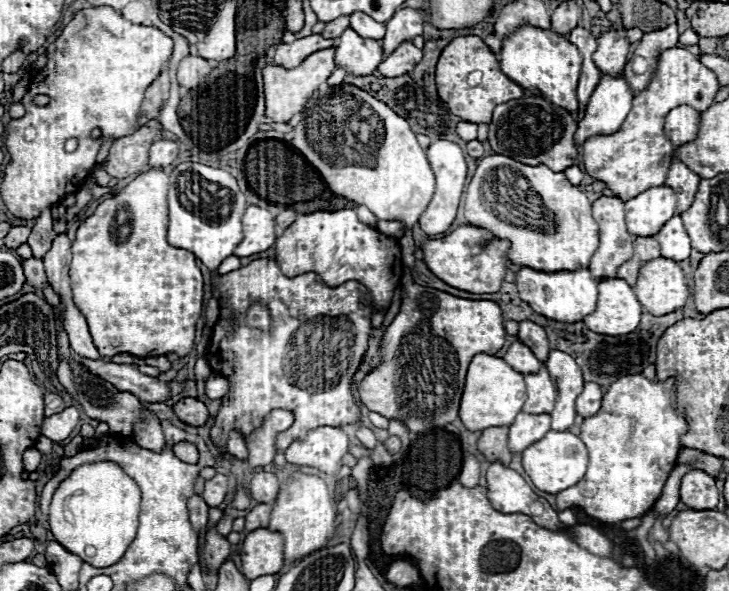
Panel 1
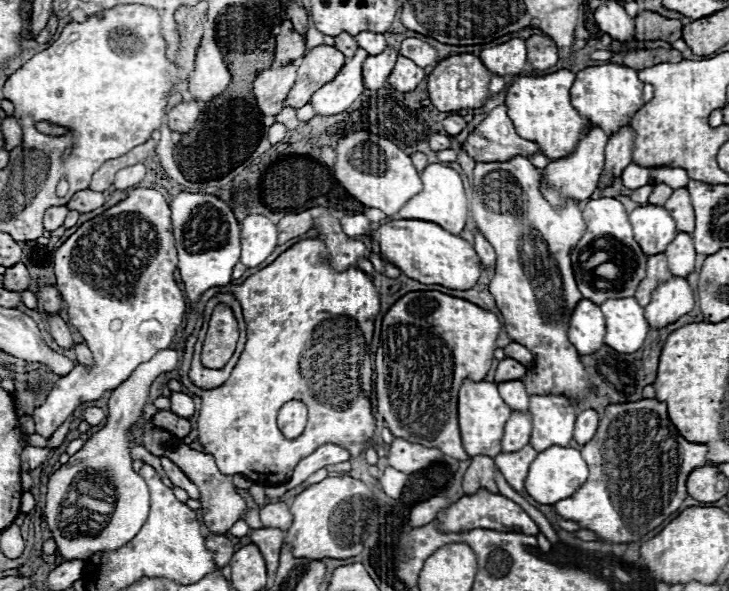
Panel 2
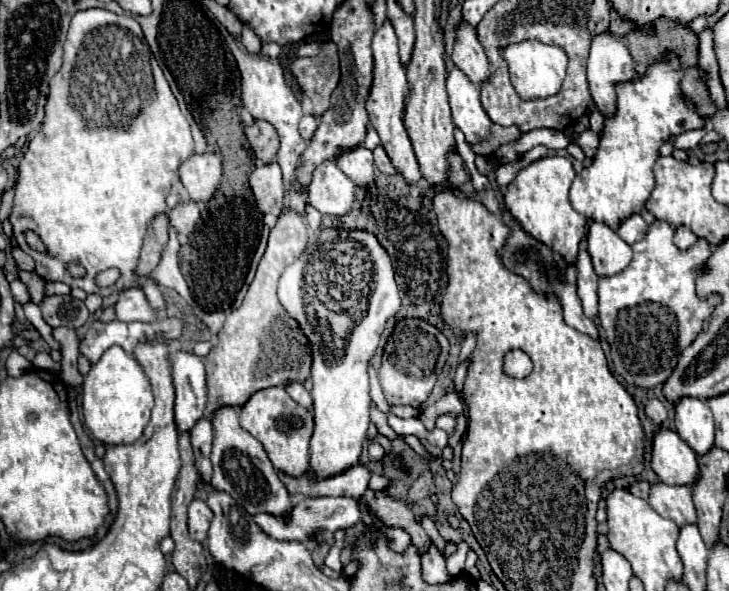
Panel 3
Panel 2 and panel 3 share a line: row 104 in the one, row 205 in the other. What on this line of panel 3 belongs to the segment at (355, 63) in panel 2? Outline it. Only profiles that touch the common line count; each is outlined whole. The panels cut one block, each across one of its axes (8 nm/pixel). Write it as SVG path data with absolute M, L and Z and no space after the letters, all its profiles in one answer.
M326 160L312 172L308 202L322 214L342 216L354 202L354 184L334 160Z

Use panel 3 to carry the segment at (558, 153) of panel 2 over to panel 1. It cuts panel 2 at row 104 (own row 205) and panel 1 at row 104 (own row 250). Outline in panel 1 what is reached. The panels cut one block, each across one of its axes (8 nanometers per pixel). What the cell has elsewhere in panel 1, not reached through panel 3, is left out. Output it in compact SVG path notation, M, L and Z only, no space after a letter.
M524 22L518 26L518 30L514 30L514 34L510 34L510 38L502 40L500 68L510 80L534 96L540 92L540 98L546 98L556 106L562 106L570 112L578 110L576 84L582 68L582 56L566 36L556 34L554 30L538 30L534 26L526 26Z

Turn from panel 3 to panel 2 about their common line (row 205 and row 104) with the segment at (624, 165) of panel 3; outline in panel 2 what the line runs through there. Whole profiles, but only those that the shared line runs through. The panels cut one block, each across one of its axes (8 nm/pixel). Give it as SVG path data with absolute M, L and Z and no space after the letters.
M602 64L602 66L590 66L576 74L576 80L570 88L570 100L572 106L578 110L578 114L586 116L590 124L602 128L608 136L618 132L622 126L626 126L642 106L642 82L638 80L638 72L620 66L620 64Z

